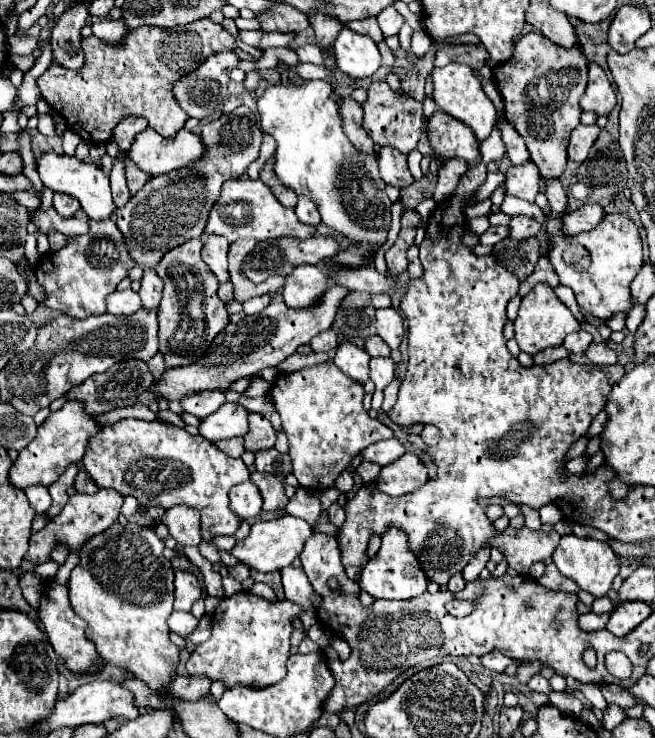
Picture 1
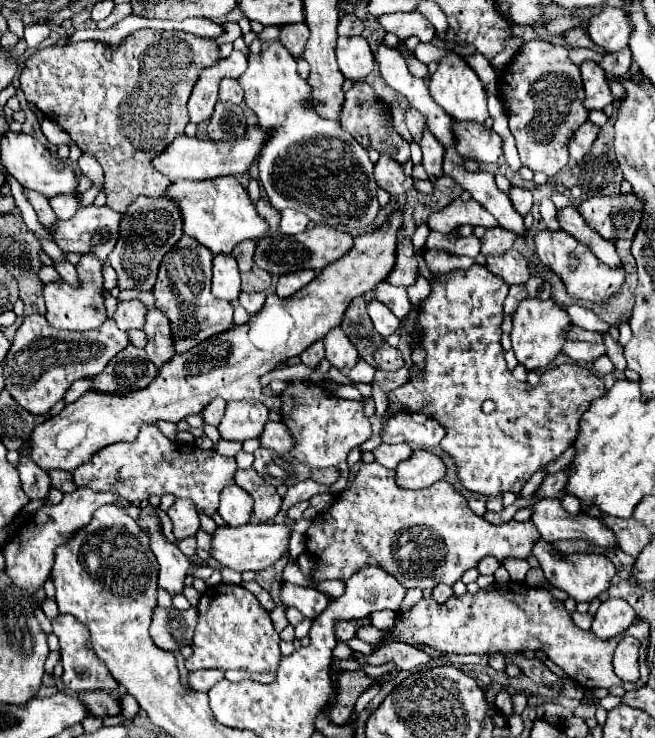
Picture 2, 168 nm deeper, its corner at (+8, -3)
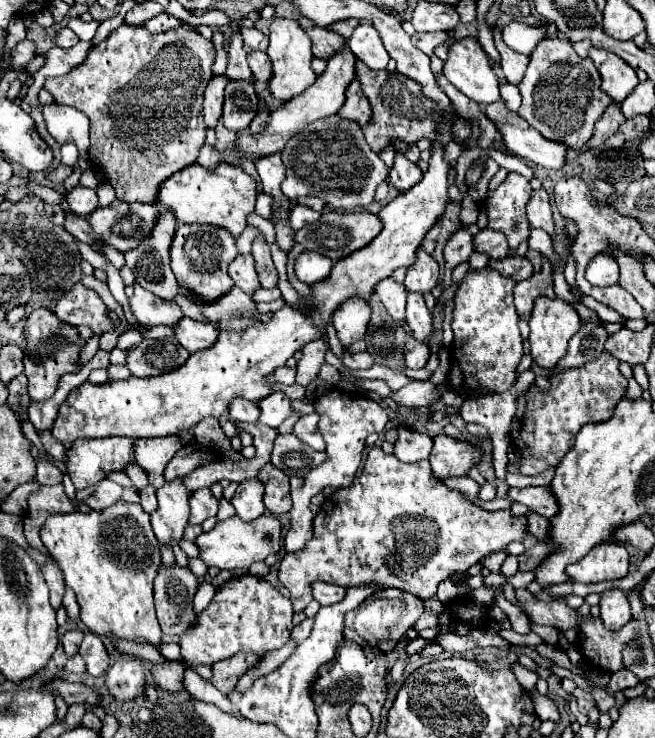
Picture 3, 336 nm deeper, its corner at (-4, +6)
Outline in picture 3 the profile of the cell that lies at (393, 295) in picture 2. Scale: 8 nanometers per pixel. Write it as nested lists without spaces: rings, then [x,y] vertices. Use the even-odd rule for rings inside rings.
[[[408,293],[408,305],[406,305],[406,321],[414,333],[414,339],[420,343],[430,343],[434,327],[432,327],[432,317],[430,311],[424,303],[424,297],[418,293]]]

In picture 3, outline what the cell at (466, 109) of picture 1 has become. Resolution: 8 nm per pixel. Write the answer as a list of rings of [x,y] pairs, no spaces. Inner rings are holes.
[[[464,37],[450,45],[444,75],[460,93],[476,103],[492,103],[500,99],[498,77],[476,37]]]

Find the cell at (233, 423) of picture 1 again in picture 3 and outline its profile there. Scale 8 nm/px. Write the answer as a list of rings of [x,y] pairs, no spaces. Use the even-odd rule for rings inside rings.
[[[280,391],[260,399],[258,405],[260,405],[260,411],[262,411],[260,423],[264,423],[268,427],[274,427],[274,429],[284,419],[288,419],[292,415],[292,401],[290,401],[290,397],[286,393],[280,393]]]

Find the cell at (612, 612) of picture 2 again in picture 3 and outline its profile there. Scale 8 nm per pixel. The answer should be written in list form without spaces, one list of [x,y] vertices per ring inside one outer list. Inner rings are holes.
[[[610,589],[600,595],[600,619],[606,629],[620,629],[632,619],[630,603],[620,589]]]

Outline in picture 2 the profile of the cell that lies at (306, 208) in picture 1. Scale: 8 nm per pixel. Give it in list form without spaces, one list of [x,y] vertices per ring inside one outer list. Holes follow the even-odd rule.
[[[282,210],[282,222],[280,222],[280,232],[282,234],[300,234],[308,228],[310,218],[298,210]]]

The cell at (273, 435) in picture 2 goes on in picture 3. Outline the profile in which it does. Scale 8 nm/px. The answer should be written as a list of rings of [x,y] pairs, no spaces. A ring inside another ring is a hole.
[[[310,413],[304,415],[296,425],[294,425],[294,435],[304,441],[306,445],[310,445],[314,451],[324,451],[324,439],[318,431],[318,413]]]

